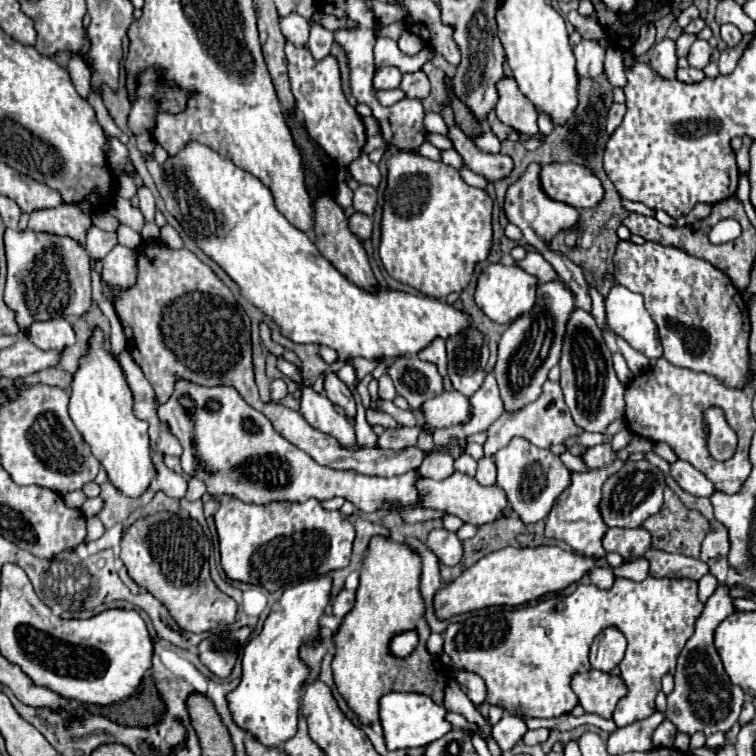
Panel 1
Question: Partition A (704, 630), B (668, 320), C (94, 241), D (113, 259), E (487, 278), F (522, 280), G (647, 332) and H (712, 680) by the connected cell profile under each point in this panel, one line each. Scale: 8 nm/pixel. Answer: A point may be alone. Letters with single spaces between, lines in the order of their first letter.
A H
B
C
D
E F
G

